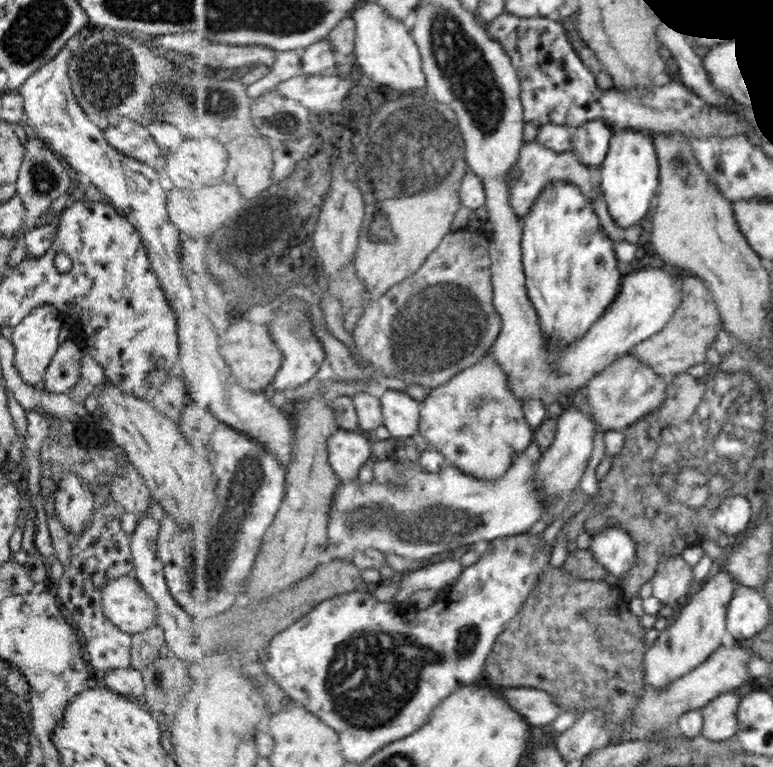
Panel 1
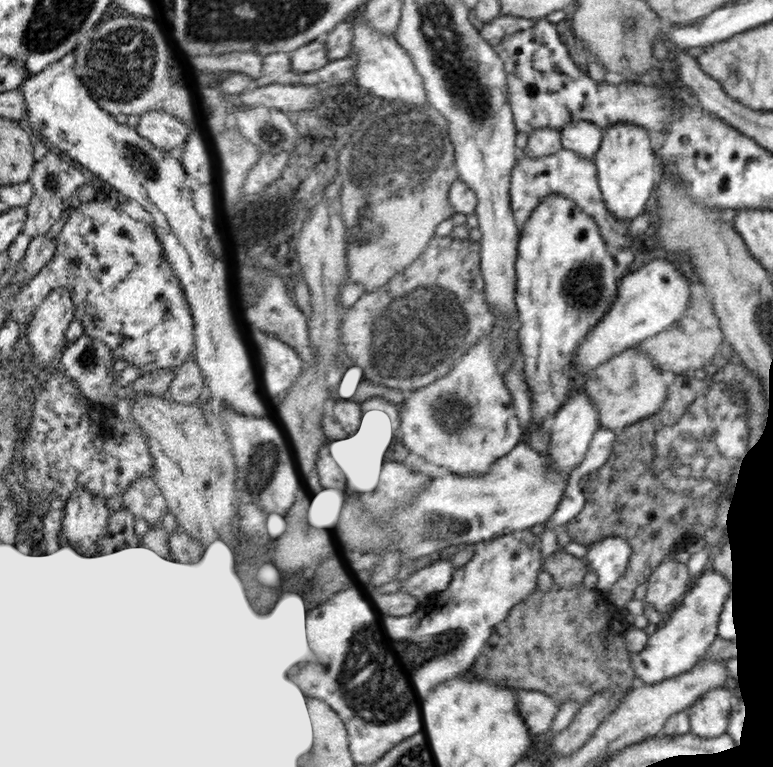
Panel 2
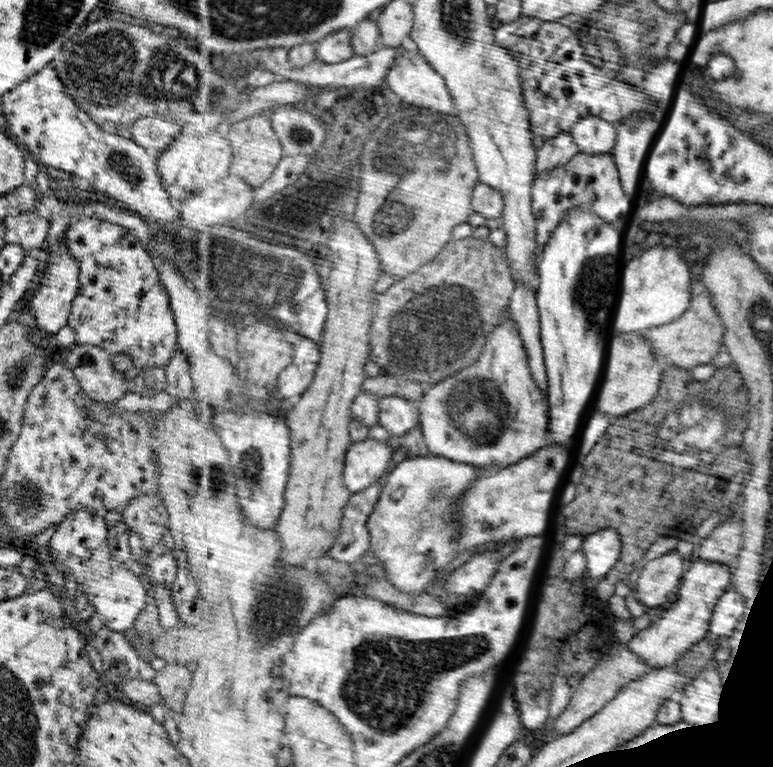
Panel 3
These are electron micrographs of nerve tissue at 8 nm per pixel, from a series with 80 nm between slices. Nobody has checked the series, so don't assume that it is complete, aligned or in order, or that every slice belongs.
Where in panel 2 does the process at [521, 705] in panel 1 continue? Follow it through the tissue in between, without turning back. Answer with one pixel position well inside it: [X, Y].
[539, 710]

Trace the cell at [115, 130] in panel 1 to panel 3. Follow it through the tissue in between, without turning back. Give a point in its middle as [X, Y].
[155, 133]

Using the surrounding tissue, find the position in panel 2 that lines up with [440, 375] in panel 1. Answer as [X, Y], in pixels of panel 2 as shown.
[426, 380]

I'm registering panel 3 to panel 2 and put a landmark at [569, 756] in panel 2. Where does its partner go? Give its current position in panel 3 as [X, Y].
[559, 745]

